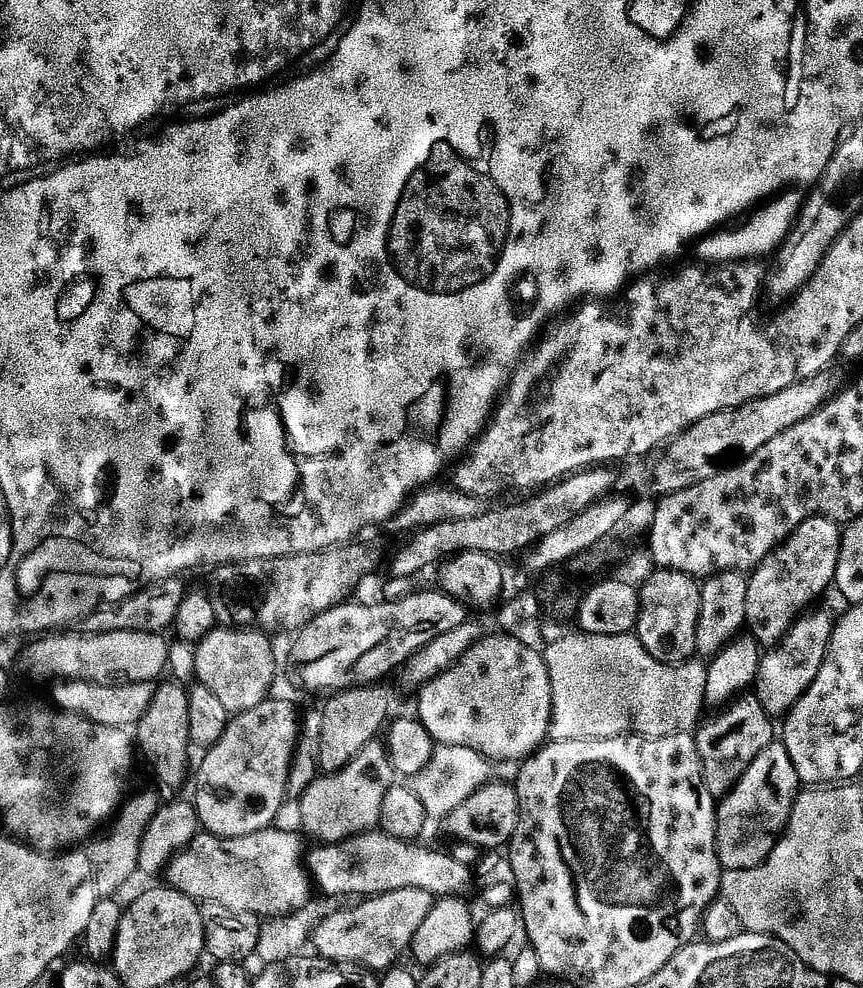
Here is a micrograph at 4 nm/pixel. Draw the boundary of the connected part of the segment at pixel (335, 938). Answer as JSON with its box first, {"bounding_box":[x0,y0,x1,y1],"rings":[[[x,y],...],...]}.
{"bounding_box":[314,888,434,970],"rings":[[[408,888],[382,893],[365,899],[360,903],[364,904],[358,905],[357,908],[348,908],[345,912],[334,913],[333,911],[321,921],[314,931],[317,948],[315,951],[319,953],[321,957],[324,955],[325,958],[323,957],[323,959],[325,961],[335,962],[340,966],[359,966],[364,970],[374,970],[370,968],[388,970],[399,961],[396,959],[398,959],[403,952],[405,955],[405,953],[411,949],[414,934],[418,934],[418,926],[422,926],[422,922],[426,922],[426,916],[430,914],[434,907],[434,897],[426,890]]]}

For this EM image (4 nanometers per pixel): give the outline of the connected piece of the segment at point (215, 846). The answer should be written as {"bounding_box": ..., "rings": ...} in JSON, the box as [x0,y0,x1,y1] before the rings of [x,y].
{"bounding_box":[167,832,314,918],"rings":[[[255,832],[248,837],[236,837],[225,840],[222,837],[201,834],[191,846],[167,869],[171,887],[197,902],[209,900],[212,904],[221,904],[228,912],[249,912],[261,918],[289,917],[308,907],[313,899],[314,884],[306,867],[306,849],[292,832]]]}

